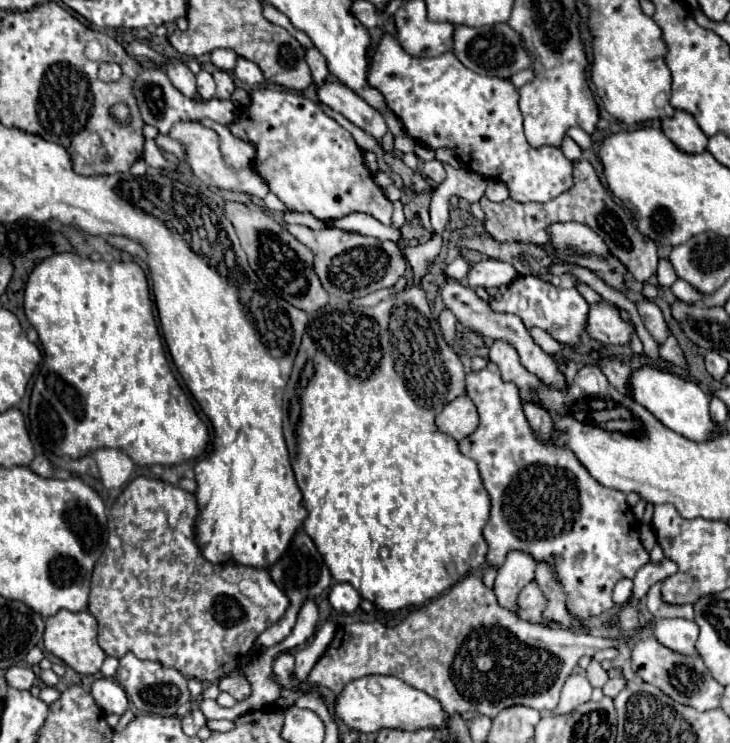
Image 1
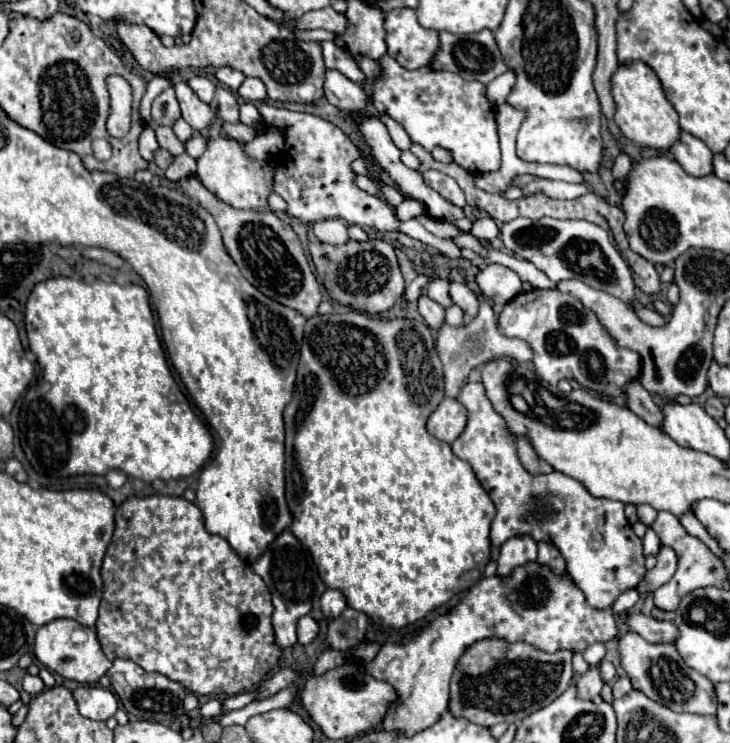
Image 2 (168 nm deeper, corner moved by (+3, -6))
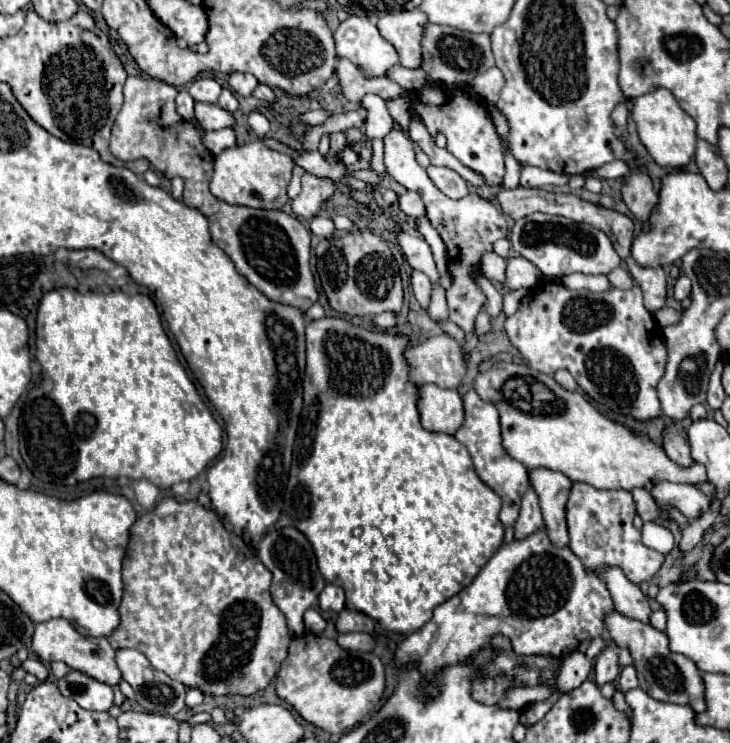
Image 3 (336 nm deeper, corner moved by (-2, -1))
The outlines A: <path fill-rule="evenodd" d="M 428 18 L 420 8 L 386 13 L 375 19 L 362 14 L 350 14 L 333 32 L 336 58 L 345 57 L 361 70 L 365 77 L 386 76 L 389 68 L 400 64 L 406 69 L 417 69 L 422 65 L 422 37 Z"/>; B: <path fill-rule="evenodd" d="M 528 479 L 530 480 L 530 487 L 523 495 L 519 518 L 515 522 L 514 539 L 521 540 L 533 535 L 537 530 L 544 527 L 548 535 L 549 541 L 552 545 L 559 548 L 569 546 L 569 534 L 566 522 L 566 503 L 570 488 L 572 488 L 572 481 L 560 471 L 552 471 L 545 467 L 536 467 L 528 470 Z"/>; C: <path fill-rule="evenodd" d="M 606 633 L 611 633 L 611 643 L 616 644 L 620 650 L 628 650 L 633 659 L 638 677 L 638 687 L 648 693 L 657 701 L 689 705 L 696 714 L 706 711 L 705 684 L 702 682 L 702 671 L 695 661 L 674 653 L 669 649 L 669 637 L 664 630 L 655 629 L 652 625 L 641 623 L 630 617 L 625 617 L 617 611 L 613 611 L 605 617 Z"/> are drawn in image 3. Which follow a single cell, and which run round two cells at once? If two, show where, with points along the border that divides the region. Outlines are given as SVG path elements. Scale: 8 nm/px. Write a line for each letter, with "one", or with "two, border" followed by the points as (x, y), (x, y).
A: two, border (375, 21), (377, 30), (396, 51), (399, 63)
B: two, border (531, 485), (537, 498), (544, 526)
C: one

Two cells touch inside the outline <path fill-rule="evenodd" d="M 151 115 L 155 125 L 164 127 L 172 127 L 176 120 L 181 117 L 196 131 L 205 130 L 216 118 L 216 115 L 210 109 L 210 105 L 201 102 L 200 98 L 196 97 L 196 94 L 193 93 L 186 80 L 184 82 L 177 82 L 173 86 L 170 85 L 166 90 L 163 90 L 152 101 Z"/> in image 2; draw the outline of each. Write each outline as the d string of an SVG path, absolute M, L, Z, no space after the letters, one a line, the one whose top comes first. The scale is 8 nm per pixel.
M186 80L177 82L173 87L181 109L181 118L186 120L194 130L205 130L214 122L216 115L210 109L210 105L196 97Z
M172 85L152 101L151 115L155 125L164 127L172 127L180 119L181 109Z

